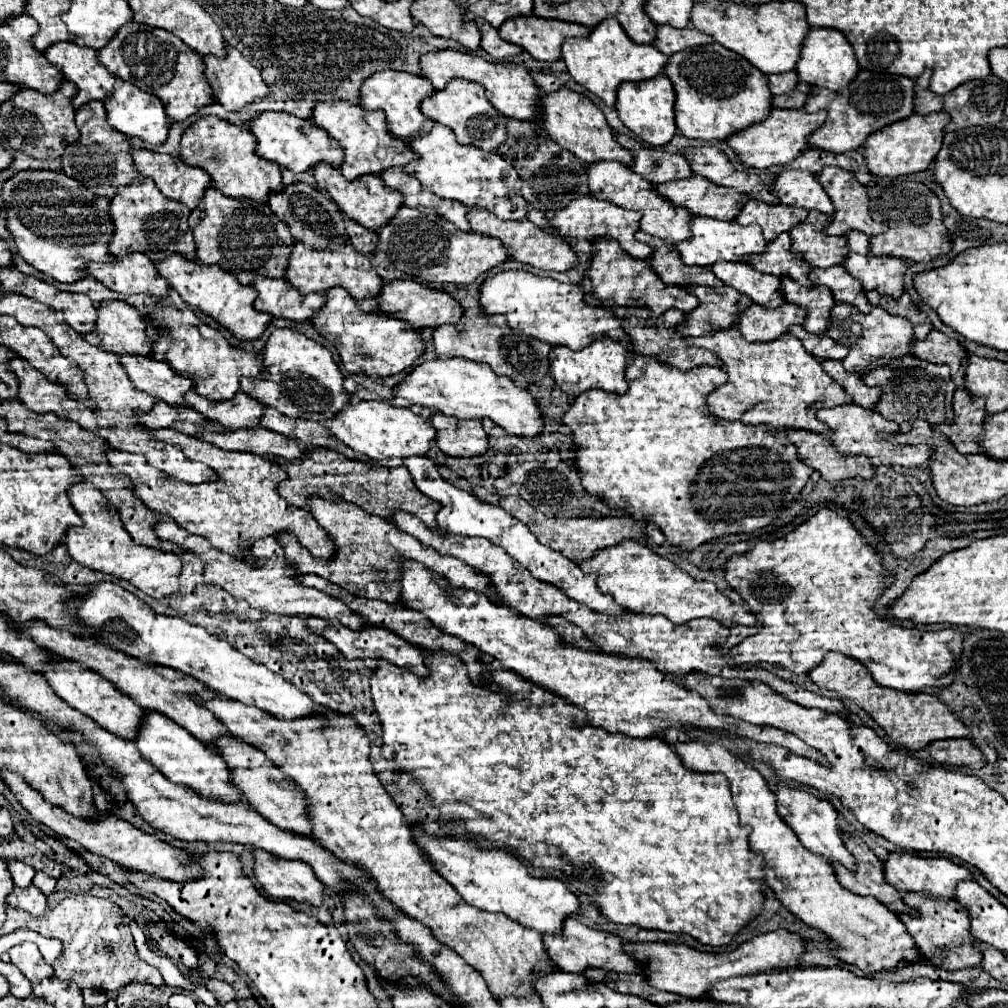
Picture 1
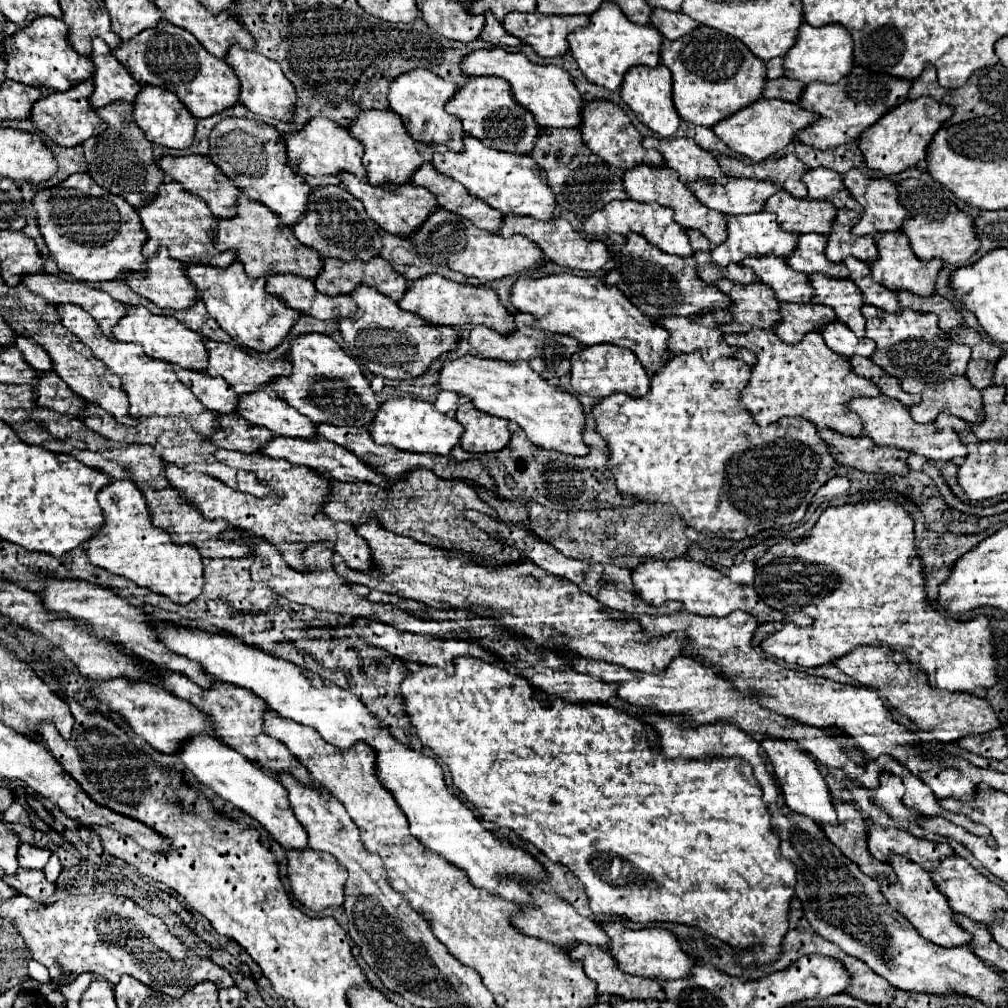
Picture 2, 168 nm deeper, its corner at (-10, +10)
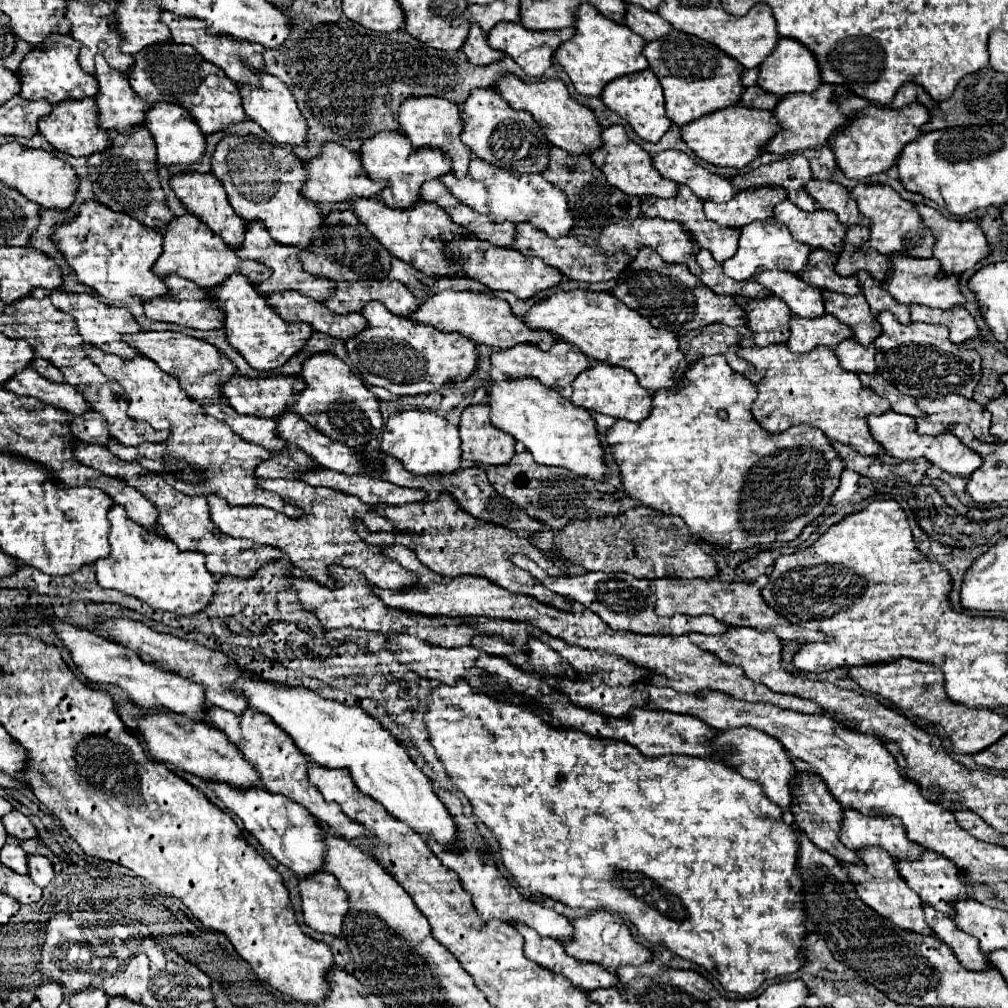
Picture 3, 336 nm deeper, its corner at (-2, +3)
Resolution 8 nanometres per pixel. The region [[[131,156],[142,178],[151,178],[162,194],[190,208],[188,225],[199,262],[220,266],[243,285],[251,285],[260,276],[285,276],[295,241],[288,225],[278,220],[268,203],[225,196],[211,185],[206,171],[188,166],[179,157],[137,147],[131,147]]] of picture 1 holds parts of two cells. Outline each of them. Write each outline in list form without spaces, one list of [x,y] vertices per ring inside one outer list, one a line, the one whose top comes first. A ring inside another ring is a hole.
[[[131,147],[131,156],[135,168],[141,174],[142,178],[151,178],[155,182],[156,187],[161,190],[162,194],[178,202],[182,202],[182,204],[190,208],[190,211],[201,205],[206,188],[212,186],[211,178],[206,171],[195,166],[188,166],[179,157],[137,147]]]
[[[213,186],[206,188],[201,205],[188,218],[197,260],[218,265],[243,285],[256,277],[282,278],[289,264],[294,238],[285,222],[278,220],[270,205],[250,198],[231,198]]]

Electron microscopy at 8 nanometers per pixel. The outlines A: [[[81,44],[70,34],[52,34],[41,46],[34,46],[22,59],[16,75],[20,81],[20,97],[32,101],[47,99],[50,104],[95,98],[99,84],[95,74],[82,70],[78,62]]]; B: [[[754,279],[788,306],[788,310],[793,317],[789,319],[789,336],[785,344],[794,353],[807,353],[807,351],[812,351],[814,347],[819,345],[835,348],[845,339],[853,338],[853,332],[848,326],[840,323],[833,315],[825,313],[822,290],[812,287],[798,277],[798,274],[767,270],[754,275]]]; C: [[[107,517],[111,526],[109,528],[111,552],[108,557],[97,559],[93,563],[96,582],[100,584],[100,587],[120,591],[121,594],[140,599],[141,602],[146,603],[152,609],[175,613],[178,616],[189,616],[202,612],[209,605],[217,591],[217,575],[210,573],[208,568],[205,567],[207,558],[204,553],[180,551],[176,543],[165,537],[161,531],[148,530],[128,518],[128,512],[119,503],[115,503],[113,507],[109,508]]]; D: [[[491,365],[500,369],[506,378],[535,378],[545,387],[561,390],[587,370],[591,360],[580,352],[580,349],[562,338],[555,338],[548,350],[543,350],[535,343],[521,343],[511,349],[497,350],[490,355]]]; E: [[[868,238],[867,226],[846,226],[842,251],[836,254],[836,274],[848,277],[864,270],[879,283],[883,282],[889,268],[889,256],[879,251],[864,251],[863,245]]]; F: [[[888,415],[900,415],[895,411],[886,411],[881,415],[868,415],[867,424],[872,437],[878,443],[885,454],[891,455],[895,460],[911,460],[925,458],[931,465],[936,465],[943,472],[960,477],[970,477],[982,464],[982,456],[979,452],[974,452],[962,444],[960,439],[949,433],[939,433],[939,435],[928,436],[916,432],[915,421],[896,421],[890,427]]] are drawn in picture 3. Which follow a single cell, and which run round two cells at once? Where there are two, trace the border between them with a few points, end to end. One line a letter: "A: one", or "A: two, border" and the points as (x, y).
A: one
B: two, border (825, 313), (815, 317), (793, 316)
C: one
D: one
E: one
F: one

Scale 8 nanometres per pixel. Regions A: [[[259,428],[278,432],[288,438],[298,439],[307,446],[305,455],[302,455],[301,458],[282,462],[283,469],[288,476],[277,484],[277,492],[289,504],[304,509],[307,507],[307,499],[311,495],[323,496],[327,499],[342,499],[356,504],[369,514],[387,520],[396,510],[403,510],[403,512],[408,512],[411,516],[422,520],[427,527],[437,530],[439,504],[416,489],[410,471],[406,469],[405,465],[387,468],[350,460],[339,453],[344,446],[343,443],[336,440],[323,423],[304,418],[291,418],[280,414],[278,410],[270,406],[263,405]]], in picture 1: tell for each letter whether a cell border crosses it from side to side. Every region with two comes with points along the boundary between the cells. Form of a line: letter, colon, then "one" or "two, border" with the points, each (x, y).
A: two, border (307, 447), (322, 446), (338, 451)

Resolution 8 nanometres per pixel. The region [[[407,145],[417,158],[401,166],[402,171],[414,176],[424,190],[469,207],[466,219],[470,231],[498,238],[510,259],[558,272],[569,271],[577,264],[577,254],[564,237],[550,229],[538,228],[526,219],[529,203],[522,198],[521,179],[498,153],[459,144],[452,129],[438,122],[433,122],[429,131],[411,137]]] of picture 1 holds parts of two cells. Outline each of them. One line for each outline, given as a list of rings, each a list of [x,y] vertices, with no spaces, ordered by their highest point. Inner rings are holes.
[[[433,122],[429,131],[411,137],[407,145],[417,158],[401,166],[401,169],[414,176],[424,190],[469,208],[483,208],[500,220],[526,218],[529,203],[522,198],[518,172],[495,151],[487,152],[477,146],[459,144],[452,129],[438,122]]]
[[[473,207],[469,208],[466,213],[466,219],[469,223],[470,231],[498,238],[506,248],[509,258],[517,260],[519,263],[524,262],[542,270],[555,270],[558,272],[569,271],[577,264],[577,254],[568,242],[564,240],[564,237],[557,235],[550,229],[538,228],[526,218],[504,221],[483,208]]]

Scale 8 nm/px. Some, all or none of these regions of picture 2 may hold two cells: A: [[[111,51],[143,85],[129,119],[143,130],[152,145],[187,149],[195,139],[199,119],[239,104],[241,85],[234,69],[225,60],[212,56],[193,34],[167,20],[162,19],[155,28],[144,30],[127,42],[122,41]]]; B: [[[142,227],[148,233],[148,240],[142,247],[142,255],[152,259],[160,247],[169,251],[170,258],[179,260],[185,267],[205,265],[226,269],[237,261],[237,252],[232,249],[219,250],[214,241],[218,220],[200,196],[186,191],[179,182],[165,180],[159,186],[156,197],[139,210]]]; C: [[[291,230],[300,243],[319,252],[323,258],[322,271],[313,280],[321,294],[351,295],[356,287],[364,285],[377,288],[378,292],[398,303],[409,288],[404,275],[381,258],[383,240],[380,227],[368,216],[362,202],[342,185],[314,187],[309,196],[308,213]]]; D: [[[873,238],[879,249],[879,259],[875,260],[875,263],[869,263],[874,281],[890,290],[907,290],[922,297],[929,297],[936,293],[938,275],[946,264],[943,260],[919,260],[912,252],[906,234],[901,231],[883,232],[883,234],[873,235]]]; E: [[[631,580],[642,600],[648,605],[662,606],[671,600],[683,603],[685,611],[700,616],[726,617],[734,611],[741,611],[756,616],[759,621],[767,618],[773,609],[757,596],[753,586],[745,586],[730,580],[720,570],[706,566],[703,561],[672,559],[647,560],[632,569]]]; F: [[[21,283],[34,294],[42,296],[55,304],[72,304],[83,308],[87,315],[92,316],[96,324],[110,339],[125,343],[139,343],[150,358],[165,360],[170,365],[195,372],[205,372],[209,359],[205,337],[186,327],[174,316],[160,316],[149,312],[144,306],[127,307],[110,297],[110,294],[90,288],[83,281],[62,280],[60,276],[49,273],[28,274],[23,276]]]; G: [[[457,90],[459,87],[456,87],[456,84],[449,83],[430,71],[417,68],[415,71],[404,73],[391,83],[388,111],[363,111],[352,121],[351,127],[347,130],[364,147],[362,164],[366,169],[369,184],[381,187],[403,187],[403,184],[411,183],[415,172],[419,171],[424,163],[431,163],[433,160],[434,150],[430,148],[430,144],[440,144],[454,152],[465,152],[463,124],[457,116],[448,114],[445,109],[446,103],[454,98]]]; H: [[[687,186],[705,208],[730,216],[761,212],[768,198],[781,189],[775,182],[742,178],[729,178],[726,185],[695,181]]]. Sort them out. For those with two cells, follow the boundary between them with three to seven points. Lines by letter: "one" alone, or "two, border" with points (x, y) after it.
A: two, border (143, 85), (158, 85), (173, 91), (198, 119)
B: one
C: two, border (380, 257), (376, 256), (367, 262), (359, 259), (346, 262), (337, 258), (323, 260)
D: one
E: one
F: two, border (129, 307), (127, 314), (111, 329), (113, 338)
G: two, border (389, 109), (399, 117), (407, 133), (413, 139), (423, 141), (429, 145)
H: one

